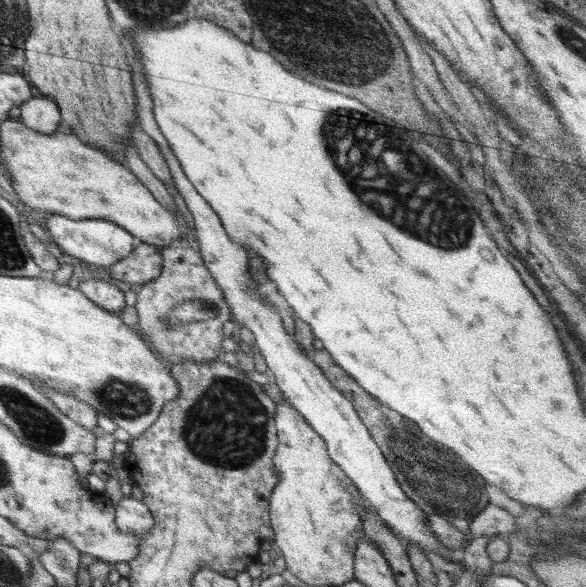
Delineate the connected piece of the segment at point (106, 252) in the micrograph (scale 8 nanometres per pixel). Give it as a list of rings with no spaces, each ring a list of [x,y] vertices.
[[[54,214],[46,220],[46,232],[49,240],[53,240],[62,252],[74,257],[76,263],[110,266],[117,264],[134,250],[134,235],[108,220],[71,220],[66,216]]]

